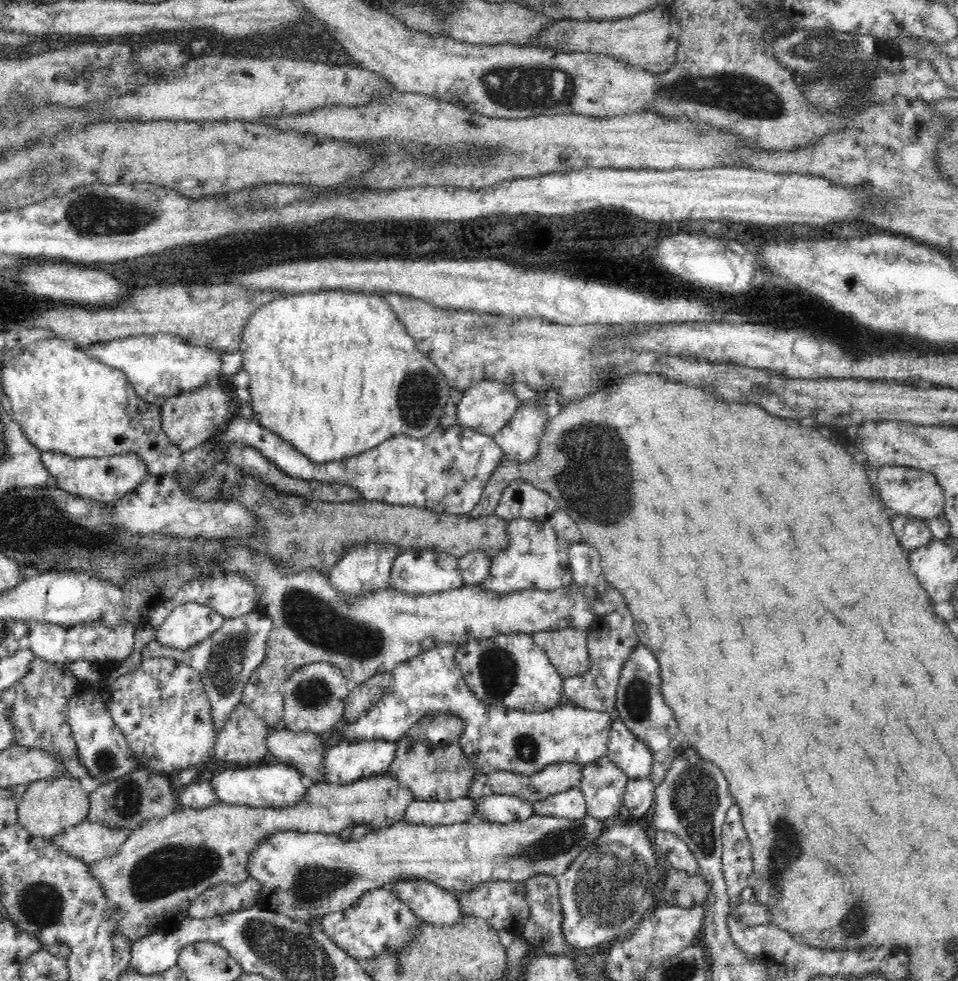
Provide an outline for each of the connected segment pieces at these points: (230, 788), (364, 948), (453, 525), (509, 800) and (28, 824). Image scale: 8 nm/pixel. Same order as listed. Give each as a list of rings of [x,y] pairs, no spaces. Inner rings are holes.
[[[285,763],[274,766],[233,767],[232,770],[222,770],[208,780],[212,786],[217,802],[232,805],[247,805],[252,807],[286,807],[294,804],[305,794],[308,783],[298,769]]]
[[[374,889],[364,894],[351,909],[326,915],[322,930],[351,956],[359,959],[390,957],[394,953],[406,953],[419,945],[424,920],[403,901],[399,891]]]
[[[229,460],[220,461],[214,468],[213,471],[209,474],[209,477],[205,480],[204,486],[202,486],[201,494],[194,495],[188,494],[194,497],[202,497],[204,499],[214,499],[214,498],[224,498],[224,499],[239,499],[240,502],[247,503],[247,506],[252,508],[255,507],[255,510],[259,511],[259,517],[262,518],[263,526],[266,526],[267,536],[266,538],[262,537],[261,541],[250,541],[249,546],[254,546],[258,550],[263,550],[266,553],[275,555],[275,560],[283,559],[283,562],[286,562],[291,569],[299,569],[300,567],[306,566],[318,566],[321,570],[326,571],[328,573],[330,568],[338,562],[338,558],[340,558],[341,551],[344,550],[344,546],[348,546],[349,543],[358,542],[358,540],[368,540],[368,538],[380,538],[380,539],[391,539],[392,542],[399,543],[399,546],[403,547],[403,551],[412,549],[414,547],[432,547],[436,550],[444,550],[448,553],[455,555],[456,557],[465,556],[470,550],[476,550],[476,548],[481,548],[481,550],[487,550],[487,552],[491,552],[492,556],[500,550],[500,548],[504,548],[506,546],[506,524],[503,518],[500,518],[498,515],[488,515],[482,517],[474,517],[470,515],[453,515],[446,513],[438,513],[424,508],[418,508],[415,506],[402,506],[402,505],[389,505],[388,503],[383,503],[380,501],[370,501],[364,500],[358,502],[347,502],[347,503],[333,503],[328,501],[321,501],[320,499],[312,499],[312,498],[303,498],[299,495],[294,495],[288,493],[286,491],[278,490],[272,483],[264,482],[263,479],[256,478],[255,475],[246,474],[243,471],[243,468],[240,468],[237,464],[230,462]]]
[[[490,795],[479,798],[480,811],[484,814],[480,816],[480,821],[500,822],[509,824],[512,822],[524,822],[528,818],[538,815],[534,803],[524,798],[512,797],[509,795]]]
[[[66,775],[62,778],[37,780],[28,785],[26,794],[19,798],[19,823],[33,836],[48,841],[60,836],[60,833],[89,819],[92,800],[90,793],[84,790],[80,779]]]

